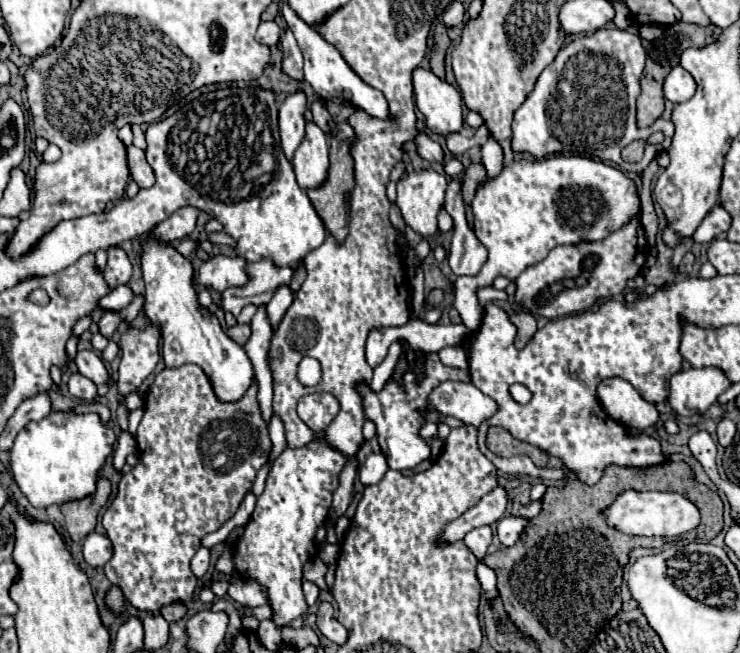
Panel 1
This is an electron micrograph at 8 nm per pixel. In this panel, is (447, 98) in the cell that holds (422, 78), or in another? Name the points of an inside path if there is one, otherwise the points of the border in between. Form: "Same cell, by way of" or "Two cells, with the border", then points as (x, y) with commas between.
Same cell, by way of (434, 92)

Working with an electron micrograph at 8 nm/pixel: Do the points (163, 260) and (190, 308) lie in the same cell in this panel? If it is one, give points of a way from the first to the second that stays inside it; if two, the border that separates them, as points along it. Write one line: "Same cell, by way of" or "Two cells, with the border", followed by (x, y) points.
Same cell, by way of (177, 284)

